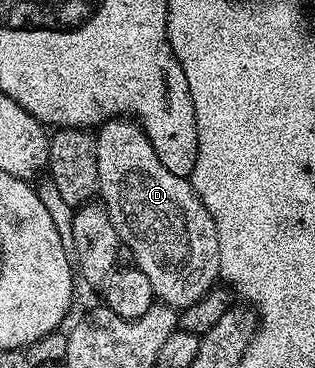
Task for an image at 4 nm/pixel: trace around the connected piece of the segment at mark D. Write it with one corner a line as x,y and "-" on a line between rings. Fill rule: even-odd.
114,119
105,122
95,133
97,139
97,162
99,163
100,200
109,212
115,231
121,236
121,244
131,247
131,255
137,260
136,268
151,279
154,298
160,304
170,305
178,311
199,303
201,299
218,284
219,271
219,235
215,223
203,207
197,192
193,190
192,180
171,175
163,167
161,157
155,155
155,147
133,119

